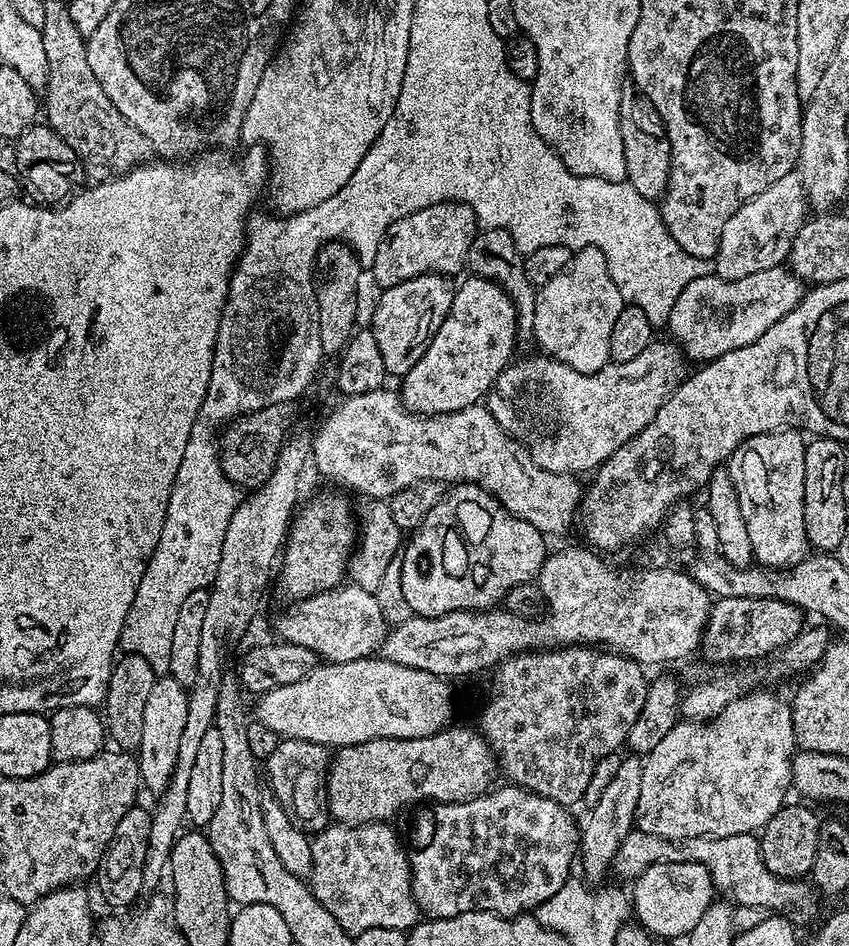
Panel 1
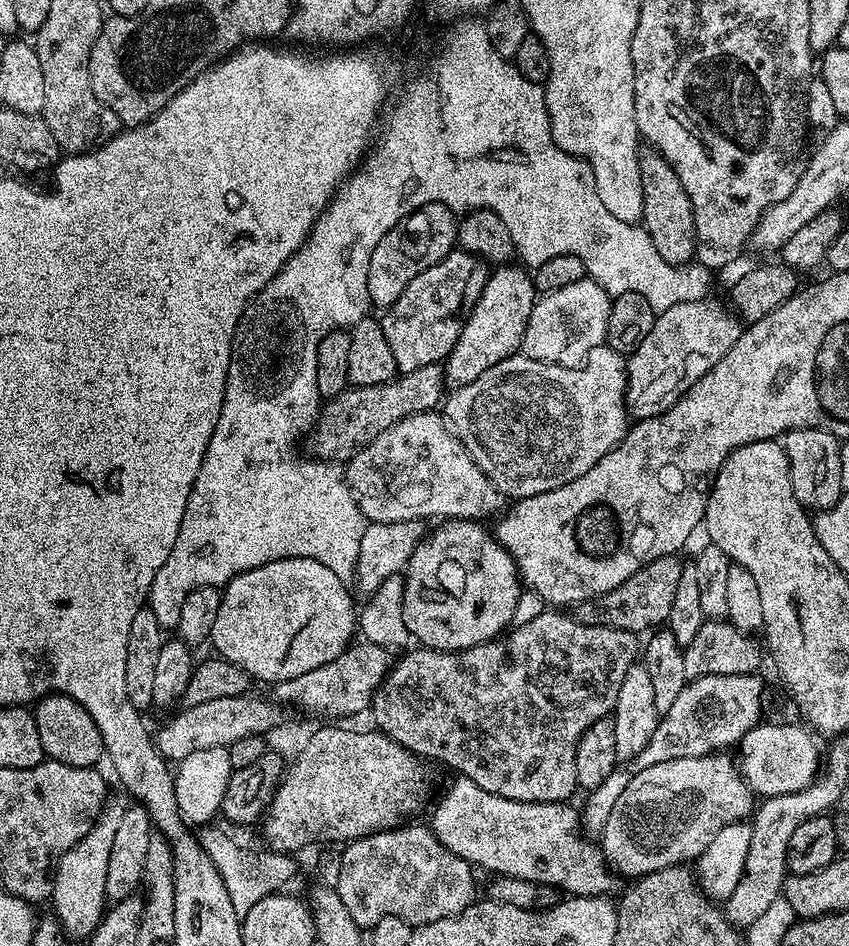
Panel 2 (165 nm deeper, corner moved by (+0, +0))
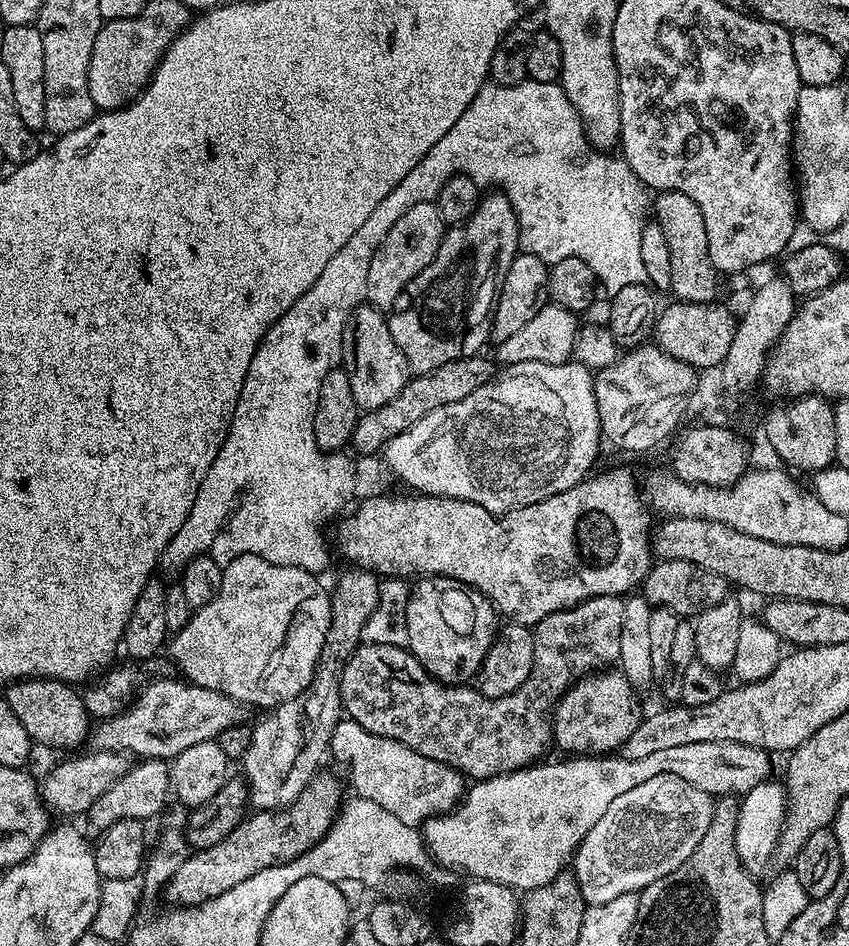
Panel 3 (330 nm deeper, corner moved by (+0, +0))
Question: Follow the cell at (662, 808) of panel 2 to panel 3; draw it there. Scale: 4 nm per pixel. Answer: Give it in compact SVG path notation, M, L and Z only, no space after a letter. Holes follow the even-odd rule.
M670 772L649 778L642 786L634 786L634 790L626 790L626 794L614 798L614 802L606 806L606 814L584 833L574 854L574 875L585 905L639 894L646 886L658 882L658 878L666 878L666 874L678 870L678 866L690 858L690 818L713 819L715 813L716 800L710 793Z

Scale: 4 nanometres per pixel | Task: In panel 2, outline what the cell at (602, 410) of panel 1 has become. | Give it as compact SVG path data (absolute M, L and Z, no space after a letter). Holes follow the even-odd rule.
M602 343L583 364L570 368L531 360L523 354L506 358L498 362L498 366L490 366L490 370L474 378L474 382L455 389L453 396L443 401L442 412L485 478L505 497L523 498L553 492L558 486L566 486L566 482L574 482L574 478L586 474L598 458L624 439L630 427L628 409L624 406L627 389L625 357Z

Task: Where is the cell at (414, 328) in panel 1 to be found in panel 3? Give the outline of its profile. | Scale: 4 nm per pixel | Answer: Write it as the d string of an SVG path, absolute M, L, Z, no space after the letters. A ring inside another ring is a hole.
M500 194L485 195L477 203L474 224L484 228L485 236L475 240L467 232L467 227L449 227L430 266L426 266L426 270L422 270L422 274L418 274L418 278L414 278L414 282L410 282L406 290L402 290L398 302L394 302L394 306L387 313L390 334L394 334L394 342L398 342L398 350L402 350L413 373L423 374L438 370L438 366L446 366L446 362L477 355L483 349L480 347L486 342L489 343L492 309L498 291L498 281L502 276L500 255L504 255L504 258L517 255L520 230L512 215L511 204Z

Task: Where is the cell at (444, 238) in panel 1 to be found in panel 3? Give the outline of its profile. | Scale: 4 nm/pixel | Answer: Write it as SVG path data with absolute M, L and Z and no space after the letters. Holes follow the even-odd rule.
M423 200L418 202L418 206L410 206L410 210L406 210L398 222L394 222L383 246L370 262L370 274L366 278L367 303L373 308L391 310L402 290L406 290L406 286L410 286L410 282L414 282L414 278L418 278L418 274L430 266L434 254L438 254L438 246L444 241L445 231L444 215L440 212L439 203Z

